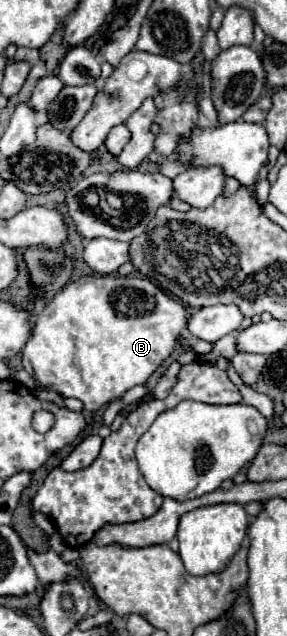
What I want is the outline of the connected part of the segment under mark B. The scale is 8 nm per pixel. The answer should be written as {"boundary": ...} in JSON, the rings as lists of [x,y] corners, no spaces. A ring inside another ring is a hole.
{"boundary":[[[82,276],[64,286],[52,302],[36,316],[32,336],[22,348],[22,366],[34,376],[40,388],[58,392],[64,398],[78,398],[84,410],[96,412],[120,398],[126,390],[144,384],[148,376],[172,354],[176,336],[186,330],[188,314],[182,302],[170,298],[148,278],[138,276]]]}

